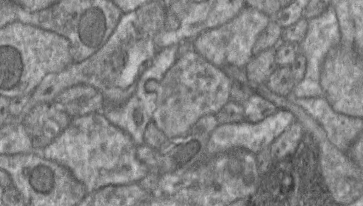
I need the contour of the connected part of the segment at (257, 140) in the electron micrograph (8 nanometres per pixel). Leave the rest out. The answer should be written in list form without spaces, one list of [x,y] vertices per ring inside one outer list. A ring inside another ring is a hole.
[[[277,110],[258,123],[245,120],[239,123],[219,124],[210,134],[206,158],[241,148],[256,155],[280,136],[294,122],[294,115]]]

